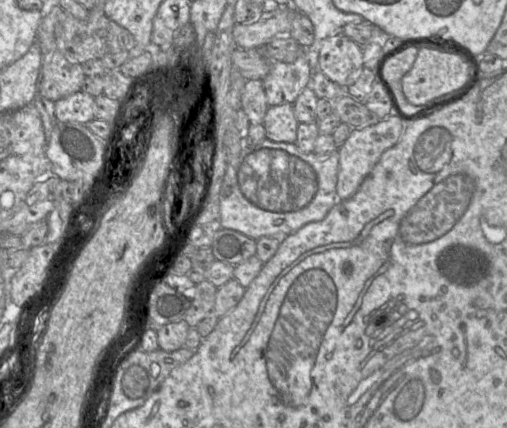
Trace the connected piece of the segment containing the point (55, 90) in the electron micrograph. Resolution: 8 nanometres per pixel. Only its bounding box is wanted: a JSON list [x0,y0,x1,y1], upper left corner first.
[38,51,85,103]

